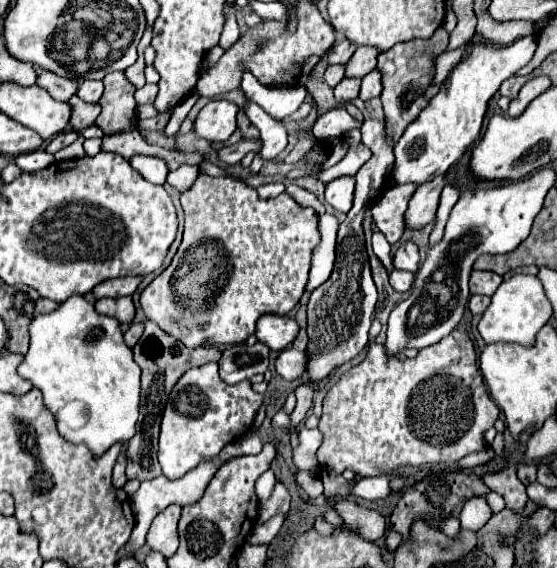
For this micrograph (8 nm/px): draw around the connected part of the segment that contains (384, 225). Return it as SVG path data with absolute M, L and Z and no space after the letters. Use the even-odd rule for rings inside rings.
M412 182L404 186L394 186L386 190L378 204L372 206L374 224L390 244L396 244L404 232L404 214L414 190L416 186L412 186Z

